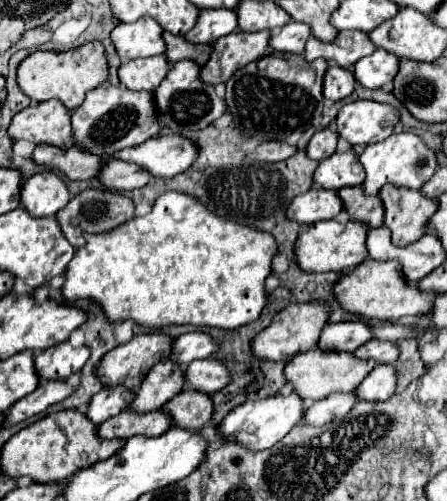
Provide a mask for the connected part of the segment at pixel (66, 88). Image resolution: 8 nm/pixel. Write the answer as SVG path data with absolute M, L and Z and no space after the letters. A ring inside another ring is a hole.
M99 40L85 42L79 48L67 50L67 52L49 52L49 50L37 50L29 54L17 70L17 82L31 100L51 100L59 98L69 110L75 110L81 106L85 92L93 90L101 84L105 84L109 78L109 62L105 56L105 48Z

